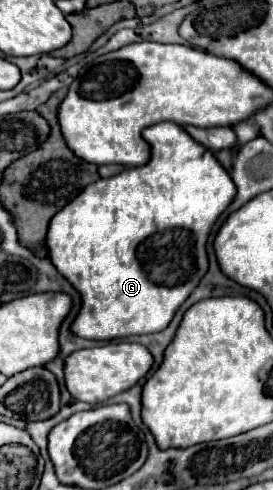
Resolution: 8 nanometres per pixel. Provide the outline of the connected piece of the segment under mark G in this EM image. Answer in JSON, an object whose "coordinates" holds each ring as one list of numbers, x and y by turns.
{"coordinates":[[160,122,160,124,146,128,146,132,142,132,142,136,152,146,152,158,146,166,128,168,128,170,116,174,114,178,100,178,98,182,86,186,86,192,76,196,70,204,66,204,66,208,62,208,54,216,54,220,50,220,48,238,46,238,46,244,50,250,50,260,58,268,58,272,64,278,68,278,68,282,82,294,82,310,76,316,76,320,72,322,72,332,80,338,116,340,116,338,126,338,126,336,136,336,136,334,162,332,172,322,172,318,174,318,176,310,182,306,182,302,194,292,194,288,198,288,202,276,208,272,206,240,210,236,214,222,234,200,236,188,234,188,234,180,230,180,230,174,224,170,224,166,218,162,218,158,210,150,206,150,202,144,198,144,182,126,178,126,174,122]]}

